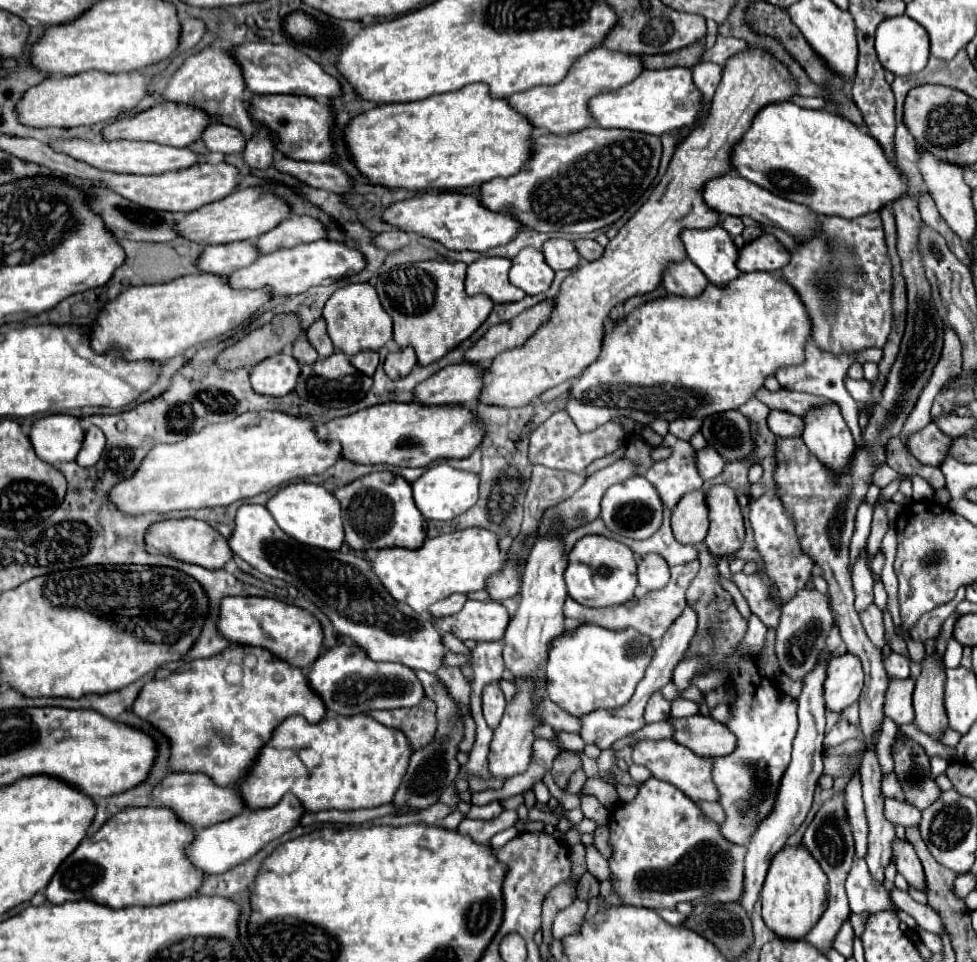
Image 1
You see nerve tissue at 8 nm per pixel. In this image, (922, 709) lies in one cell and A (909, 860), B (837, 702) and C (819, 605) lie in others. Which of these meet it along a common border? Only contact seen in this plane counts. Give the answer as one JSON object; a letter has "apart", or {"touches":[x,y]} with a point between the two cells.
{"A":"apart","B":"apart","C":"apart"}

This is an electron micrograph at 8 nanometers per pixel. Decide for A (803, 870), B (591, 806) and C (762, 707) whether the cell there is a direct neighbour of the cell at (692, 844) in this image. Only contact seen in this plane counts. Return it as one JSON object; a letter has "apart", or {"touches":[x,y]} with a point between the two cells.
{"A":"apart","B":{"touches":[608,817]},"C":{"touches":[728,840]}}

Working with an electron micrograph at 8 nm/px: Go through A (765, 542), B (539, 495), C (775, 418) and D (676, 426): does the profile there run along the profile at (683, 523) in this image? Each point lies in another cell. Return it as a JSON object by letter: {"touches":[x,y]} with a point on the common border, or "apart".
{"A":"apart","B":"apart","C":"apart","D":"apart"}

